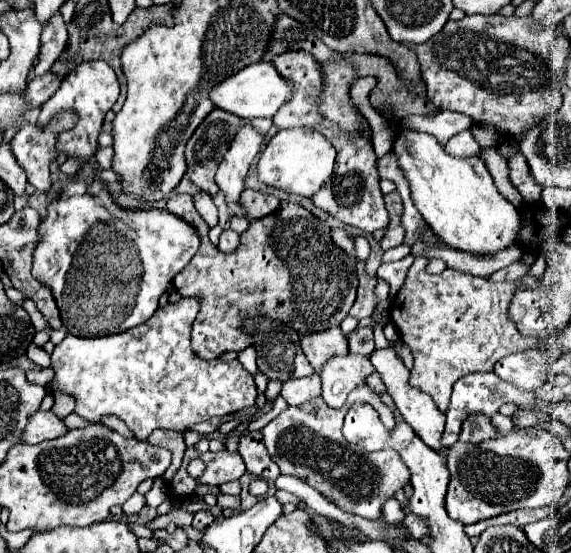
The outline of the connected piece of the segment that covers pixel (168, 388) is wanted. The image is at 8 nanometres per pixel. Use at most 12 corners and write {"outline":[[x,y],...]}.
{"outline":[[196,298],[102,338],[66,336],[76,414],[138,440],[256,404],[238,360],[191,347]]}

